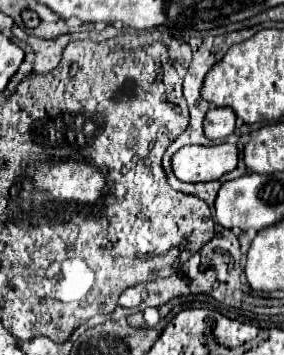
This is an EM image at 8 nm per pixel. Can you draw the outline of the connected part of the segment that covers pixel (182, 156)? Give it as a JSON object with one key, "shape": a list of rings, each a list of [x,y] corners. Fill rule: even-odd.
{"shape":[[[217,142],[209,146],[183,146],[171,160],[173,172],[181,182],[219,180],[237,166],[237,146]]]}

